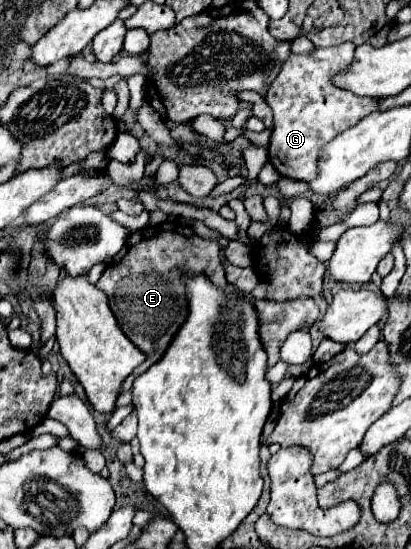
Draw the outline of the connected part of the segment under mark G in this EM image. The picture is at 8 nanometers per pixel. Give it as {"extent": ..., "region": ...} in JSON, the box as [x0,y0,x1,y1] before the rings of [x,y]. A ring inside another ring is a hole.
{"extent":[265,42,379,180],"region":[[[343,42],[341,46],[315,48],[315,52],[307,56],[289,54],[283,62],[283,70],[273,80],[265,102],[273,110],[273,132],[269,142],[269,156],[275,158],[271,164],[279,174],[293,180],[313,180],[315,164],[321,144],[333,140],[339,132],[355,126],[363,116],[375,110],[379,100],[359,98],[353,92],[331,86],[331,76],[335,72],[345,72],[353,60],[353,42]],[[289,174],[305,174],[305,176],[289,176]]]}

